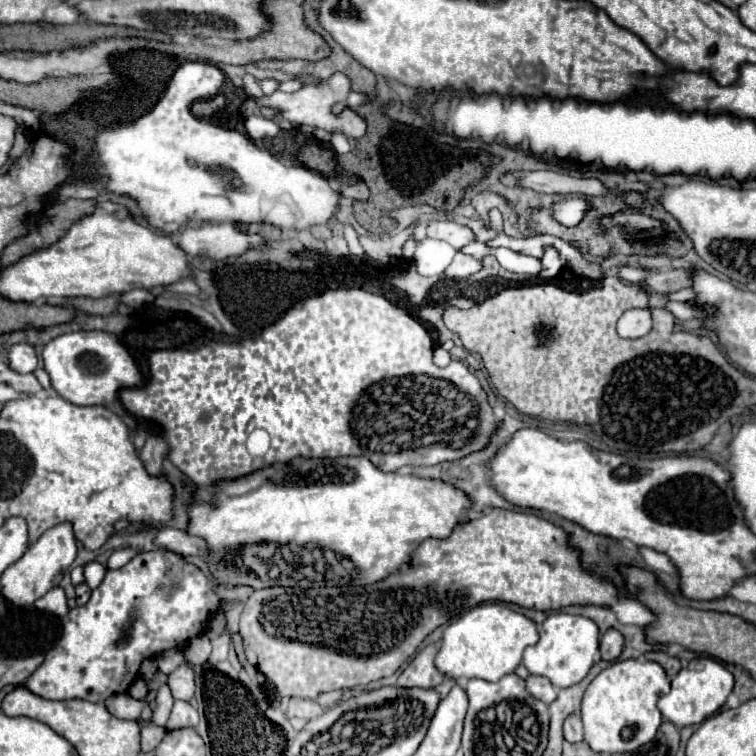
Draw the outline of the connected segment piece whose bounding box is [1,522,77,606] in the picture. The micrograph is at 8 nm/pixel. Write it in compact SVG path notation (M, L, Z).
M69 522L57 524L57 526L49 528L35 544L31 544L21 560L17 560L15 564L11 564L5 570L5 574L1 578L1 592L9 602L13 602L17 606L33 604L37 598L41 598L45 592L49 592L53 588L55 576L59 572L65 572L73 564L75 558L77 558L77 544L75 544L73 526Z

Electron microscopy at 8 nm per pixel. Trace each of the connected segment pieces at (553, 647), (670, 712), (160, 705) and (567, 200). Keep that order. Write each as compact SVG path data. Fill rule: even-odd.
M549 614L539 626L539 642L525 650L523 666L529 674L545 676L557 688L569 688L585 678L599 656L599 628L593 620L579 614Z
M699 656L699 658L693 658L687 668L679 670L679 674L671 680L671 692L661 696L661 700L657 702L657 708L661 716L673 722L677 728L701 724L705 718L721 710L731 690L733 690L733 674L717 660Z
M163 684L159 688L155 704L157 706L155 706L155 712L153 712L153 722L159 724L159 726L165 726L169 712L171 712L171 706L173 706L173 696L171 696L171 690L167 684Z
M563 196L553 204L553 218L565 228L575 228L581 224L589 208L591 204L585 196Z

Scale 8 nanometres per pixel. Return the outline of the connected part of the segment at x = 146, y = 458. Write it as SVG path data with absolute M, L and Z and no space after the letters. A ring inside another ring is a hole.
M155 434L147 436L139 458L143 460L143 466L149 472L149 476L157 476L159 474L161 462L163 462L167 452L169 452L169 448L167 448L167 444L165 444L165 440L161 436L155 436Z

